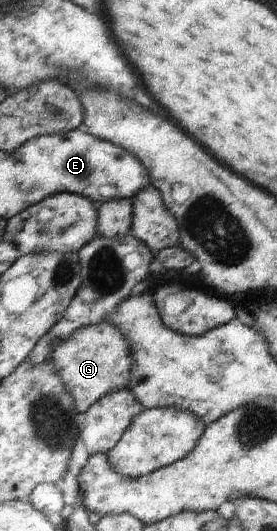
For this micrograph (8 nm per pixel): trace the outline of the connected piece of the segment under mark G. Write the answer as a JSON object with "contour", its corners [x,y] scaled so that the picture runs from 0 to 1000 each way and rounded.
{"contour":[[[386,606],[289,616],[238,637],[191,644],[166,672],[231,734],[267,751],[278,780],[310,778],[318,766],[383,740],[458,731],[477,676],[430,618]]]}

